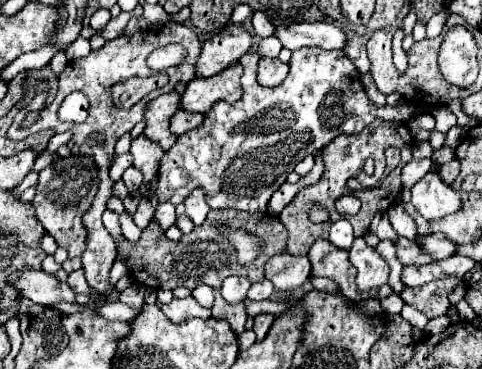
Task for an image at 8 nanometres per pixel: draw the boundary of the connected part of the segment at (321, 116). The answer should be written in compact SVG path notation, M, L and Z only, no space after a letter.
M304 47L292 53L292 65L286 81L278 87L260 87L256 81L256 63L258 55L248 53L240 59L244 67L242 75L242 99L238 103L216 103L212 113L204 117L204 123L184 135L178 137L176 145L168 149L160 163L158 173L158 201L168 201L172 205L182 203L194 187L204 189L208 205L212 209L238 209L248 213L266 211L272 193L286 181L286 175L294 171L296 163L300 163L306 155L318 153L338 135L354 135L360 133L372 119L382 117L388 121L406 121L414 115L414 105L404 103L400 107L376 107L366 95L360 73L354 63L342 51L324 51L316 47Z

